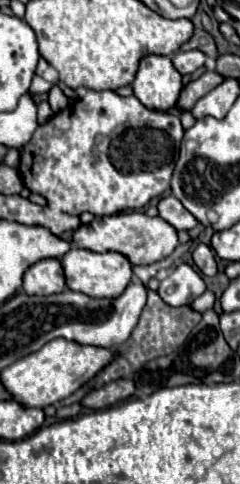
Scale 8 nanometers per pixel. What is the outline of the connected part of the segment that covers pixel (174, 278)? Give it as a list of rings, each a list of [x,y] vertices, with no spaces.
[[[180,265],[168,275],[158,289],[158,295],[162,297],[164,303],[172,307],[184,307],[192,305],[196,297],[200,297],[206,291],[206,285],[202,277],[190,267],[190,265]]]

